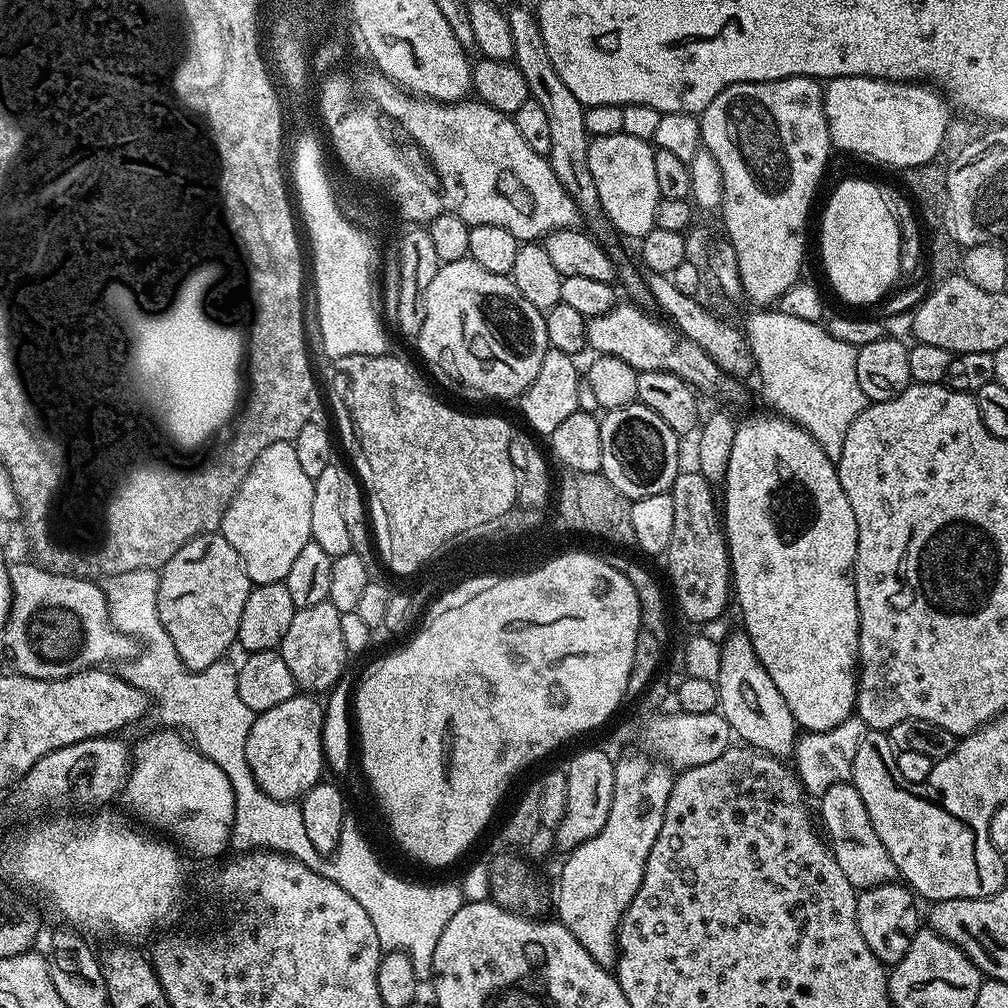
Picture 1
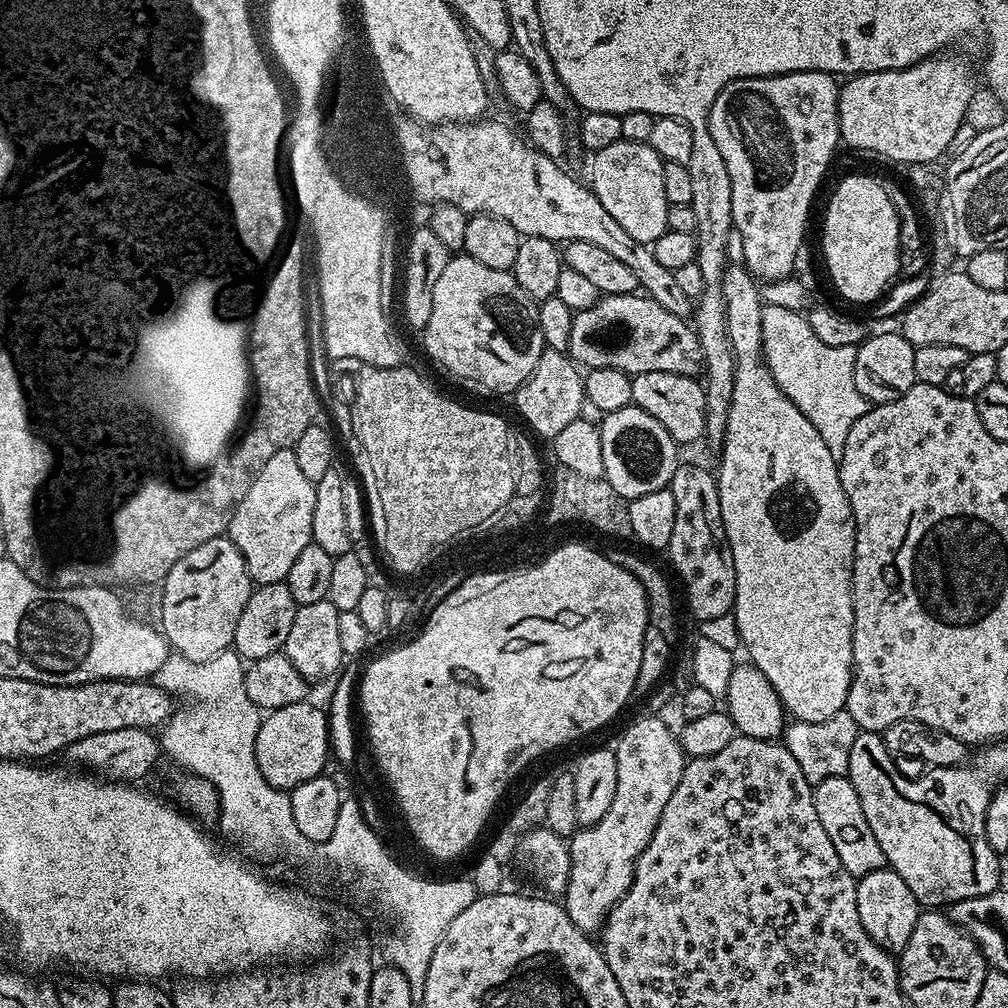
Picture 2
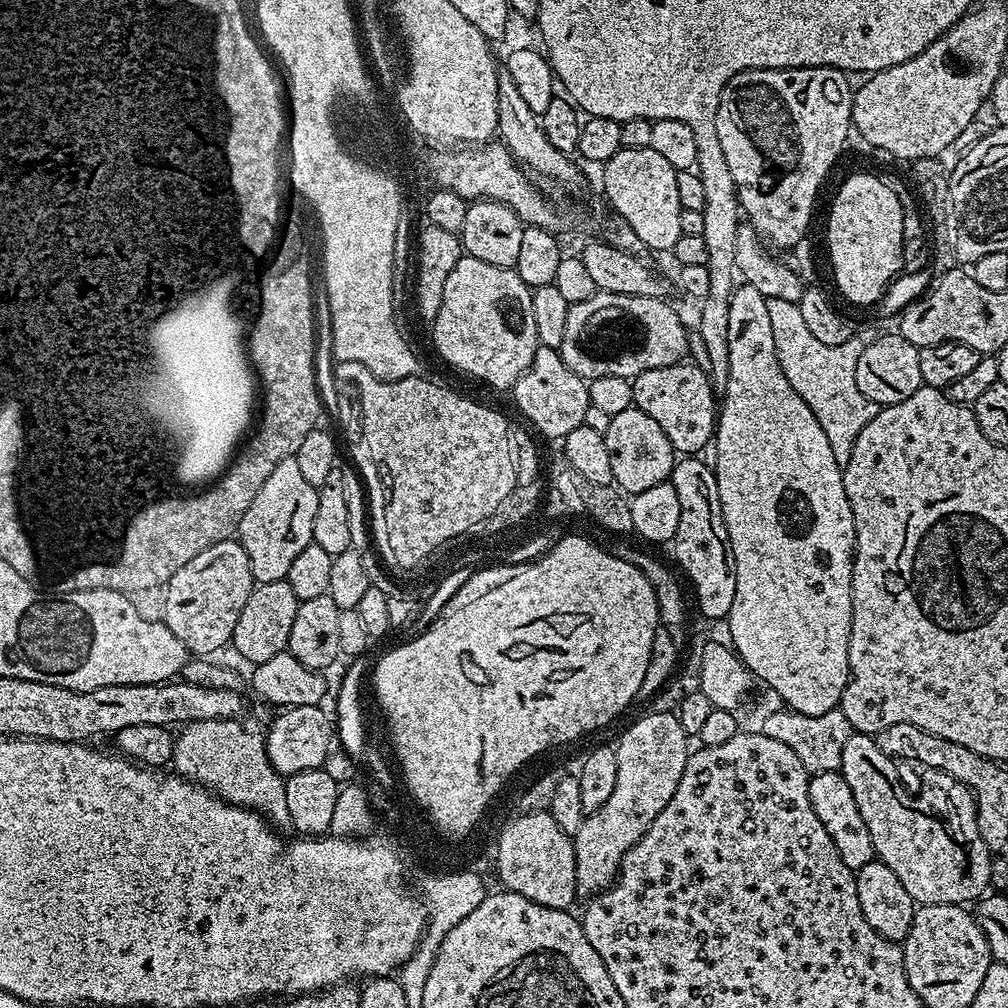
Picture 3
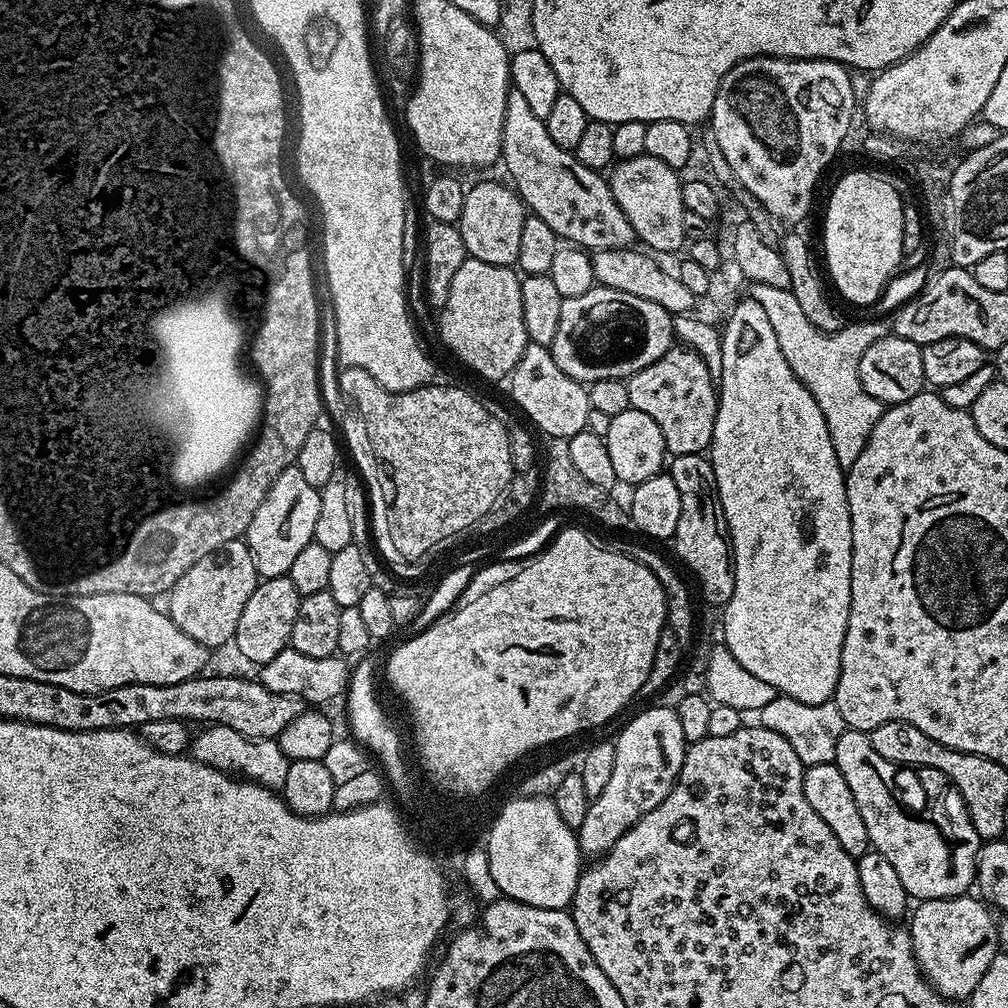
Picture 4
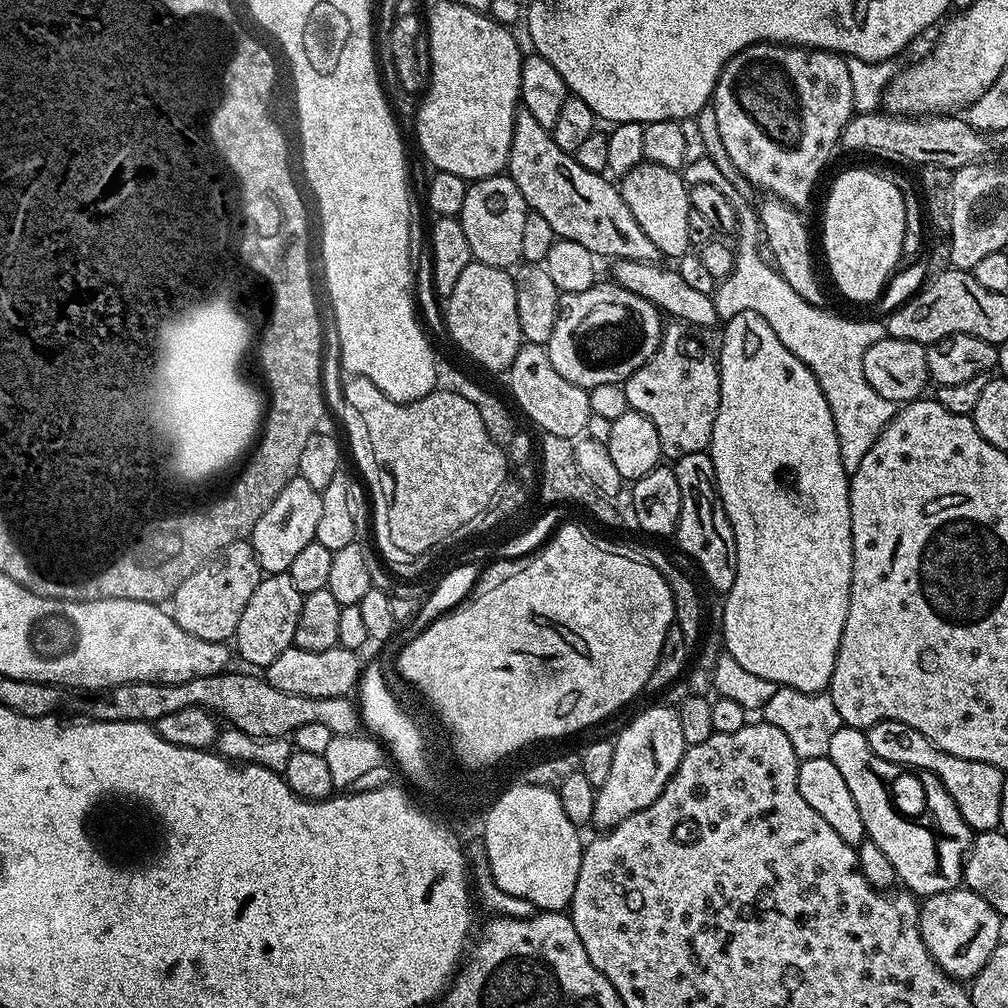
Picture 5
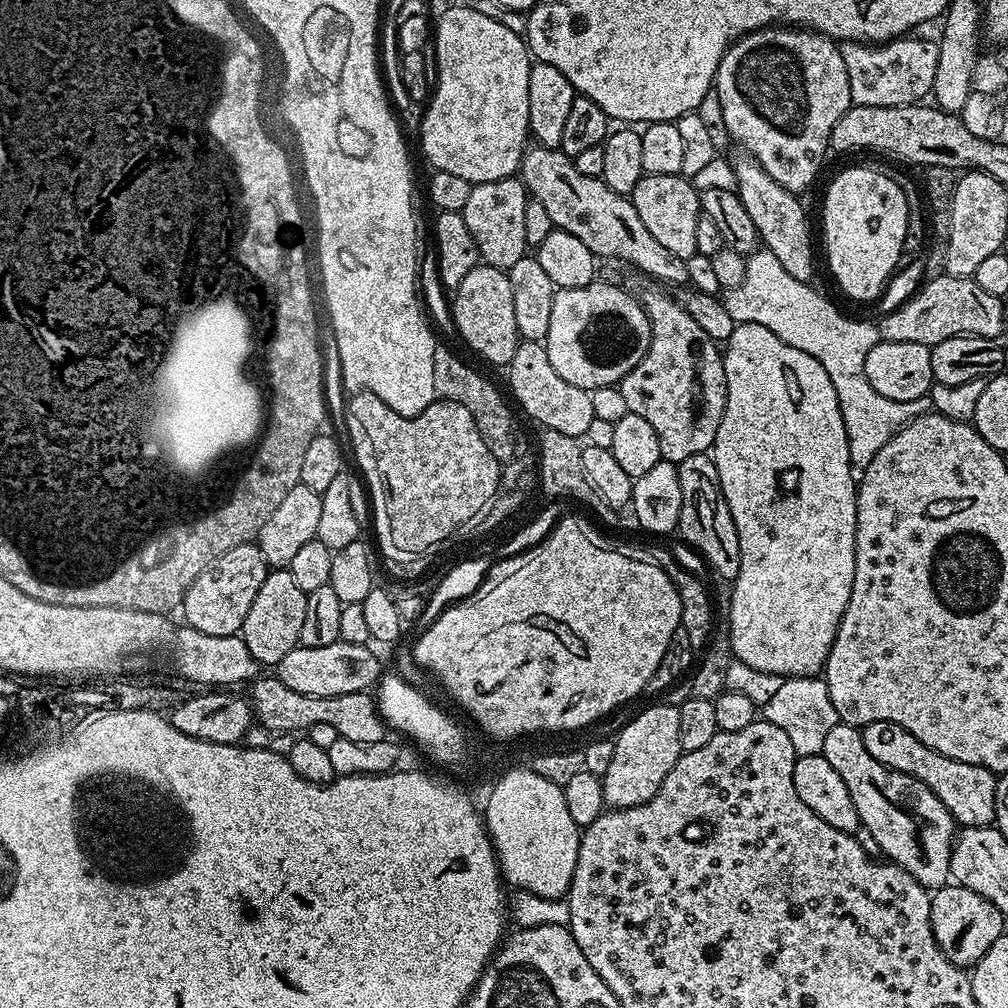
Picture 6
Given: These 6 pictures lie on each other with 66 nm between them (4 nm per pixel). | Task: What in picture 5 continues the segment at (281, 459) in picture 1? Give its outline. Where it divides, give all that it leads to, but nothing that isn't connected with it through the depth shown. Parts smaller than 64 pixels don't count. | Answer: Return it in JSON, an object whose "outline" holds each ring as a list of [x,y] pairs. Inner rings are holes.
{"outline":[[[297,474],[290,482],[286,482],[286,486],[282,486],[278,498],[270,502],[266,514],[258,518],[250,543],[256,560],[260,563],[261,573],[287,572],[290,562],[294,562],[297,554],[316,538],[318,518],[322,514],[320,494],[321,492],[314,490],[314,486],[310,486],[310,482]]]}

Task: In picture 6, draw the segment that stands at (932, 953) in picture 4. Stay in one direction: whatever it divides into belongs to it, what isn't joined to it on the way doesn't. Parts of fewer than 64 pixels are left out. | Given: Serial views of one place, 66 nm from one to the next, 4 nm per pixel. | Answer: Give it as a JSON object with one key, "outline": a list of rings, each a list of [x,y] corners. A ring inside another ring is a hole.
{"outline":[[[949,882],[943,888],[935,889],[931,897],[930,926],[942,954],[946,954],[950,962],[961,966],[975,966],[982,954],[986,954],[986,950],[990,950],[990,946],[994,946],[994,942],[1005,935],[1006,918],[998,910],[998,906],[994,906],[994,902],[986,902],[982,894],[974,894],[974,890]]]}

